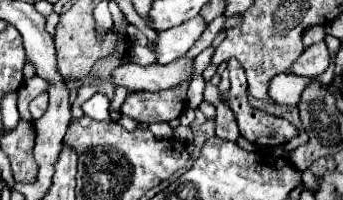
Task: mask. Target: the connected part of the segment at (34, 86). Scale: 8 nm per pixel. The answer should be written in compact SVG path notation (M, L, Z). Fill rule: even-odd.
M35 75L23 83L23 87L19 89L19 105L17 105L21 119L25 119L25 113L29 113L29 103L43 91L47 91L47 79L39 79Z

